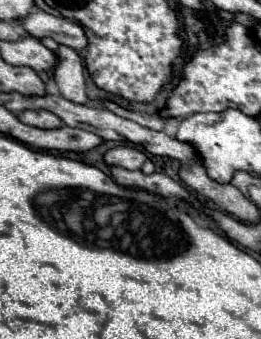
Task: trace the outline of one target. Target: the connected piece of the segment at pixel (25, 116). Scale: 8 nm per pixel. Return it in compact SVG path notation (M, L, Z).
M20 111L18 119L26 125L34 125L34 127L40 127L40 129L62 127L62 121L50 111Z

